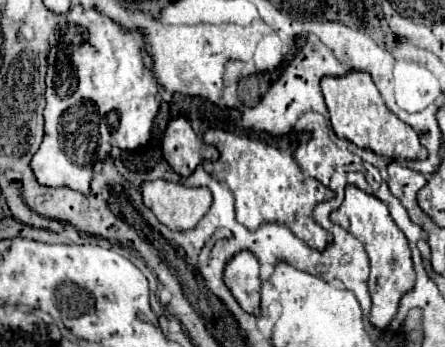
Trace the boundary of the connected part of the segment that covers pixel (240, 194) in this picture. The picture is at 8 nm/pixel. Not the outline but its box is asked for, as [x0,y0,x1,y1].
[204,129,334,245]

